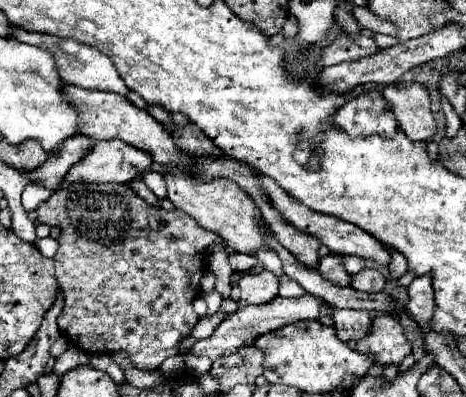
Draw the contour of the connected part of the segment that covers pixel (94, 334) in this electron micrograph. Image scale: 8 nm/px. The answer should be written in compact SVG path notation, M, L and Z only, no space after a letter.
M72 182L42 202L36 214L40 224L62 228L54 262L66 304L58 316L58 326L72 346L90 354L126 352L132 366L140 370L158 370L166 358L180 352L180 342L192 334L198 322L192 302L198 296L200 278L206 272L206 252L212 244L224 244L218 234L200 228L182 210L166 212L146 204L128 184Z

